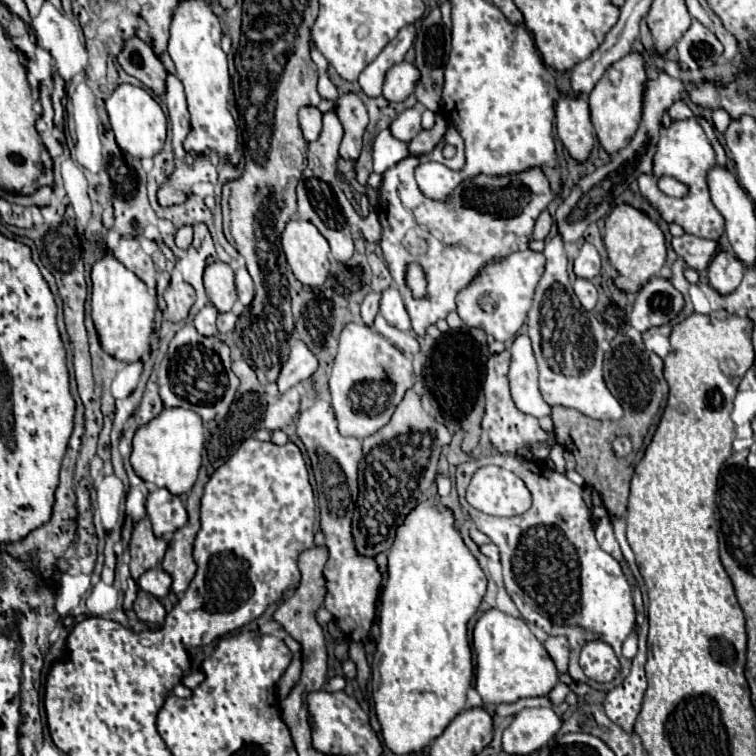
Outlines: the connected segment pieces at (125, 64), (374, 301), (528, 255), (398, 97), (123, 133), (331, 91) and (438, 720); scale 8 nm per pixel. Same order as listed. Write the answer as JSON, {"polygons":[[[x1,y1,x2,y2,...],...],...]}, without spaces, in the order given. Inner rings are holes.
{"polygons":[[[130,37,124,41,120,53,118,53,120,67,140,79,146,87,150,87,156,95,164,97,164,81,166,81,166,69,162,61,154,55,152,47,144,43,140,37]],[[368,293,362,303,362,321,372,327,378,309,380,309,380,293]],[[532,249,526,251,518,251,514,255,508,255,508,259,498,261,498,263,490,263,482,269,482,273,478,275,478,279,474,279,474,283,470,283,470,287,462,289,458,293,458,315,460,319,468,325,468,327,480,327,484,329,488,335,492,335,496,341,510,341,516,337,516,333,520,331,520,327,526,321,526,313,530,309,532,297,534,297,534,289,542,277,546,259,542,253,534,253],[504,293,506,299,504,301],[484,295,490,295,496,301,496,307,492,309,484,309,480,305,480,299]],[[404,61,404,63,400,63,388,71,382,95,388,101,400,103,414,91,416,81,418,81,418,69]],[[122,83,120,87,114,89,110,99,106,101,106,111,110,117,112,131,116,135,116,143,132,157,140,157,140,159,154,157,164,147,168,121,162,107,152,99,152,95,146,89,130,83]],[[320,73,320,79,318,79,318,93,322,99,326,101,336,101,338,99,338,91,334,87,334,83,328,79,326,73]],[[432,497,418,501,416,507,410,509,410,513,404,517,404,523,396,529,396,539,390,547,388,553,388,581,382,589,382,605,380,605,380,639,376,643,376,653,374,653,374,661,372,661,372,699,376,705,376,715,378,721,382,725,382,737,386,747,396,753,396,755,408,755,408,753,416,753,422,751,432,739,436,739,438,735,442,735,442,731,448,727,448,723,466,709,466,691,470,687,470,679,472,679,472,653,468,647,468,621,470,617,476,613,476,609,482,603,482,597,486,593,486,585,488,579,480,567,480,563,476,561,476,557,470,553,470,549,466,547,460,531,456,529,456,519,454,519,454,511,450,507,438,507]]]}

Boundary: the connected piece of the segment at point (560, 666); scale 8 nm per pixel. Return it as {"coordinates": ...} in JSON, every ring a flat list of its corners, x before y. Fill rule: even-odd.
{"coordinates":[[548,637,546,643,544,643,548,655,552,657,556,669,558,669,558,675,564,675,568,671,568,641,566,637]]}

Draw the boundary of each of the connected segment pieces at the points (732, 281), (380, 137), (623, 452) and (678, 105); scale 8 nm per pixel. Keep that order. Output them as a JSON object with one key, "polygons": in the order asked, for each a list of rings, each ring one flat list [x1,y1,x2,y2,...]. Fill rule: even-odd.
{"polygons":[[[718,251,708,267,708,279,710,285,718,291,718,293,730,293,734,291,744,275,744,265,742,261,730,253,730,251]],[[382,129,374,139,374,173,382,175,388,167,410,155,408,143,392,135,390,129]],[[616,437,612,441,612,451,614,451,614,455,618,459,622,459,622,457,626,457,626,455,632,453,632,441,628,437]],[[676,101,672,107,670,107,670,117,672,119,688,119,688,117,692,117,692,111,688,109,688,105,684,103,684,101]]]}

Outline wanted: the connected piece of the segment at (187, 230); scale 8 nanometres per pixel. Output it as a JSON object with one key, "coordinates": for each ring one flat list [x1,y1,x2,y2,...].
{"coordinates":[[184,225,176,231,176,245,180,249,188,249,192,243,192,227,190,225]]}

